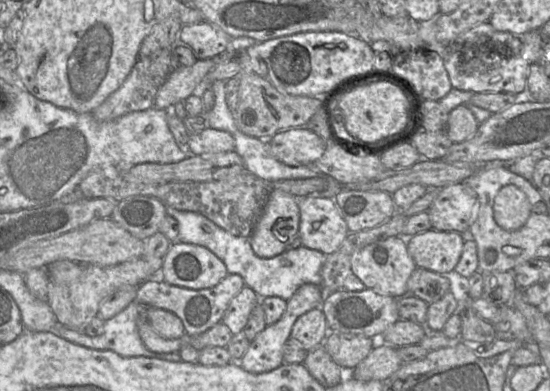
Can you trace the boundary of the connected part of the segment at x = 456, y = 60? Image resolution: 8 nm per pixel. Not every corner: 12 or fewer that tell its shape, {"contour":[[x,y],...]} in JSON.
{"contour":[[489,21],[441,49],[455,89],[525,96],[520,37]]}

